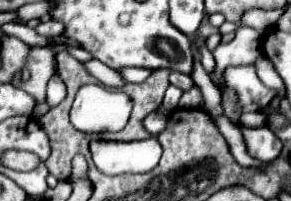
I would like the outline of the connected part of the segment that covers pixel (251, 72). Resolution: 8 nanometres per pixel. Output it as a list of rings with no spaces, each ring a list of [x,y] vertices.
[[[229,66],[221,76],[221,86],[235,90],[241,112],[261,112],[275,98],[275,92],[257,78],[255,66]]]

